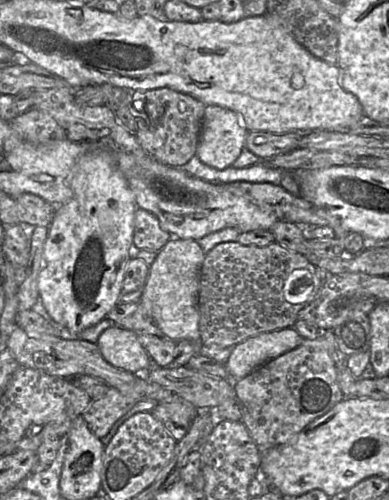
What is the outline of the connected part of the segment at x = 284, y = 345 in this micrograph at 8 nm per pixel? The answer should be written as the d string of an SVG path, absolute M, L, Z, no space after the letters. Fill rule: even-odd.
M294 327L260 333L235 345L226 362L229 379L239 380L267 361L291 351L303 342Z

